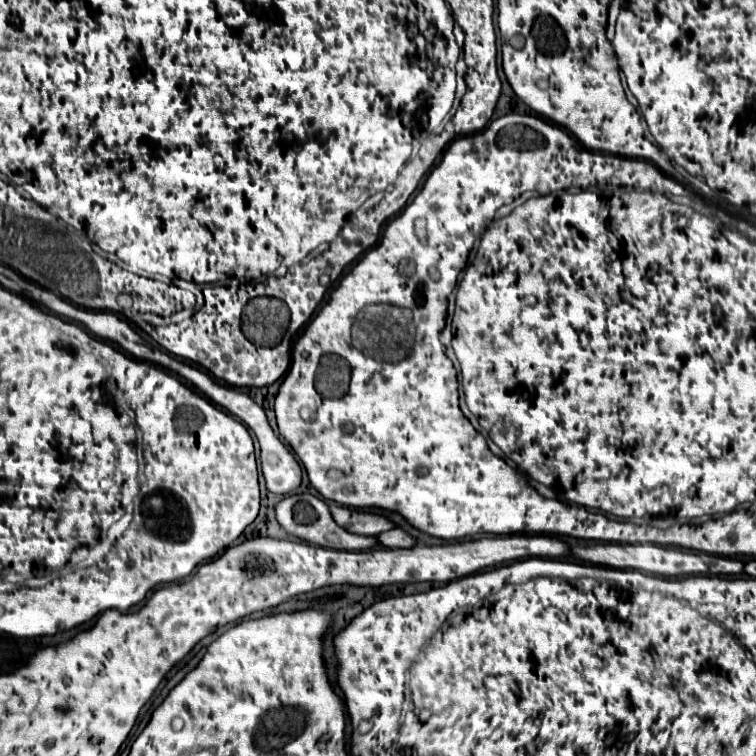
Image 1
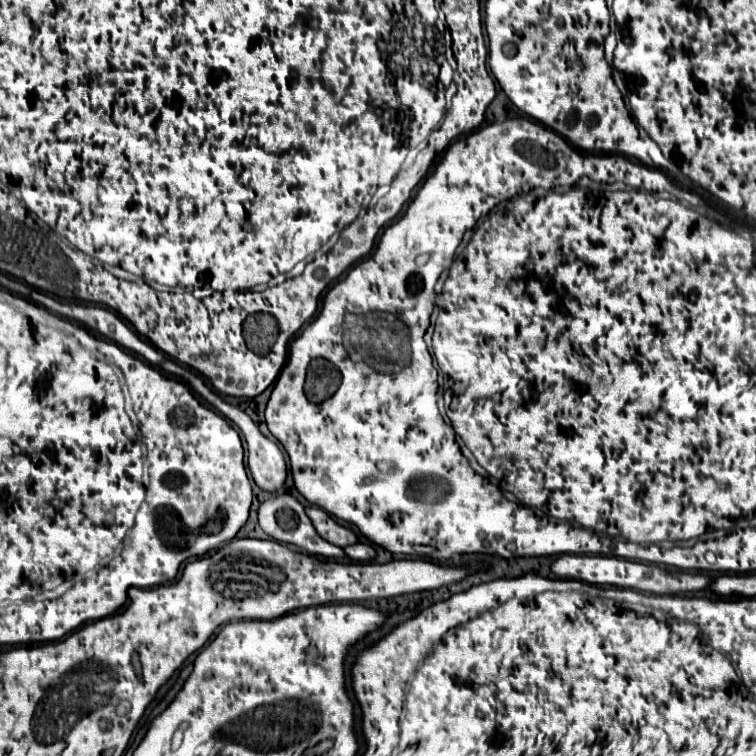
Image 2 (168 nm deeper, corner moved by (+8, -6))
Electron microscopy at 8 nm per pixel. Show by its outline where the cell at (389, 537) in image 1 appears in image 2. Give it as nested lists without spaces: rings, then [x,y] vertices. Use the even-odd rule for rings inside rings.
[[[356,543],[356,545],[352,545],[352,547],[346,547],[344,551],[346,551],[346,555],[348,555],[350,559],[354,559],[354,561],[372,561],[372,559],[376,557],[374,547],[368,545],[368,543]]]

